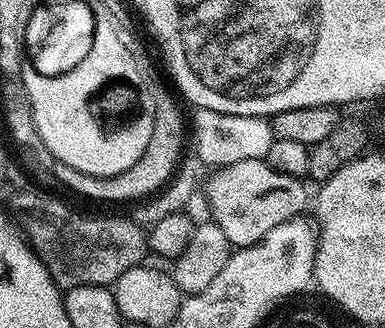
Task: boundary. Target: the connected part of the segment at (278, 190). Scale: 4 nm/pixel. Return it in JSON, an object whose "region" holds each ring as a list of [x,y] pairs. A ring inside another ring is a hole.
{"region":[[[264,159],[235,161],[235,165],[216,168],[205,187],[205,199],[209,202],[212,222],[227,233],[227,241],[234,248],[249,247],[258,243],[275,225],[296,219],[305,207],[305,183],[295,177],[287,177],[266,163]]]}

